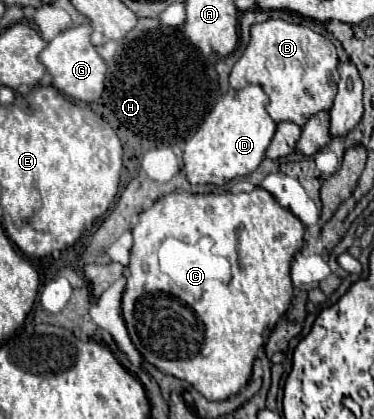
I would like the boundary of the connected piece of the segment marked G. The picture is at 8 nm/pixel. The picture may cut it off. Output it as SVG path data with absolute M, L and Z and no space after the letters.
M89 24L73 26L65 32L61 32L59 36L55 36L47 44L47 48L39 54L41 64L47 68L47 72L53 78L53 88L57 88L57 92L61 92L65 98L71 98L77 102L87 102L87 104L101 98L105 70L107 70L105 62L101 60L101 56L95 50L95 46L89 42L89 36L91 36Z

